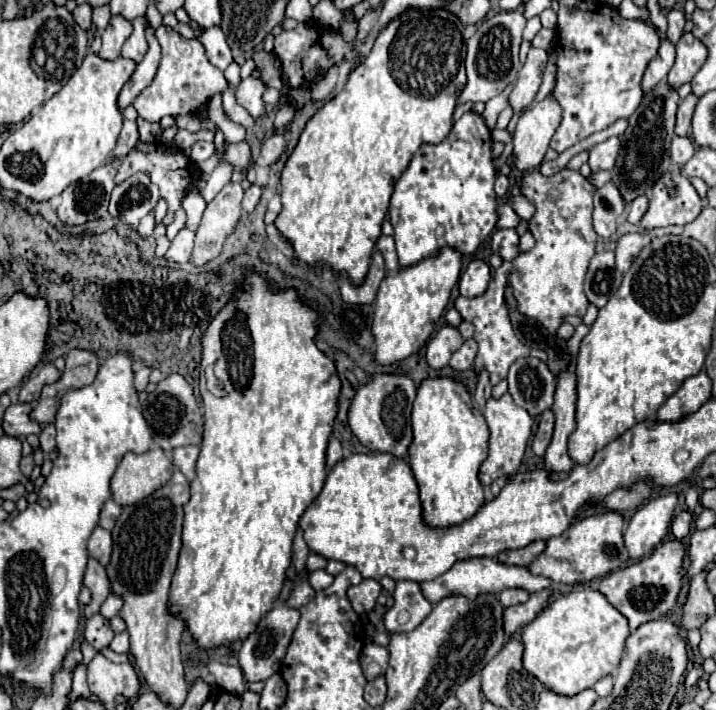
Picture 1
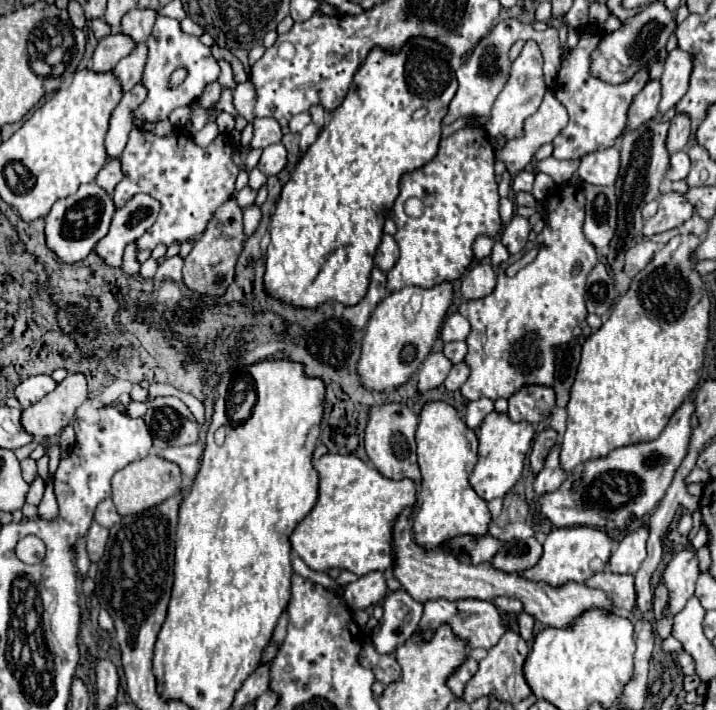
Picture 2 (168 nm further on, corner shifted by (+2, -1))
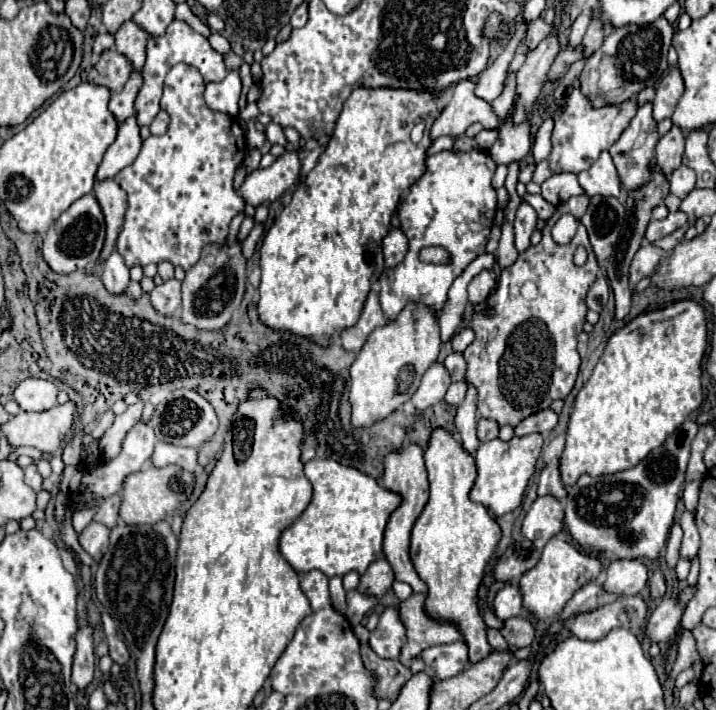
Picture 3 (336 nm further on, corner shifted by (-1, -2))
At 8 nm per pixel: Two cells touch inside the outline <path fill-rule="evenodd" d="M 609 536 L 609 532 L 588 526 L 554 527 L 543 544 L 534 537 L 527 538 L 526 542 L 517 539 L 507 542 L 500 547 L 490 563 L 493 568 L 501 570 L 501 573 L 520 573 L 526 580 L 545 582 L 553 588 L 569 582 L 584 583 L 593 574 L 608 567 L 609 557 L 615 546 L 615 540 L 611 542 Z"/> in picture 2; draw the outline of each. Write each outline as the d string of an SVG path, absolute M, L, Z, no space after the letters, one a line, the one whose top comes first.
M575 526L571 528L554 527L543 542L541 559L533 568L522 572L523 578L533 582L545 582L546 585L557 588L569 582L584 583L593 574L608 567L615 540L611 542L611 534L597 528L588 526Z
M527 538L527 541L513 539L501 546L494 558L490 560L493 568L501 573L520 573L533 568L541 559L543 546L537 539Z

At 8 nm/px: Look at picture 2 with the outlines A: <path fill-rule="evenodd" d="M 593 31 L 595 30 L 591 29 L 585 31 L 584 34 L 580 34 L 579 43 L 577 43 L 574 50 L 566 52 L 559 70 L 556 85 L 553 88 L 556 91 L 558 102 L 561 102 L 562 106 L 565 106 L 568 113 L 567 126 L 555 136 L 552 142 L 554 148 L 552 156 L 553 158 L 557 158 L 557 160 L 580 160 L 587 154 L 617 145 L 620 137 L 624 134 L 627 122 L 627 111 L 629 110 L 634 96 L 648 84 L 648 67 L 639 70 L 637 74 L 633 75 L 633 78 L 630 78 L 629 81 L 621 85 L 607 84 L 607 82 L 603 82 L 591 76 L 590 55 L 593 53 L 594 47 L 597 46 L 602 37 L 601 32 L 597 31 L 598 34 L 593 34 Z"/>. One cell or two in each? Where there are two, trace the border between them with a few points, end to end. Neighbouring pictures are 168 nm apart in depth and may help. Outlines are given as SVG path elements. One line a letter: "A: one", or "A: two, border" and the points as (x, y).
A: one

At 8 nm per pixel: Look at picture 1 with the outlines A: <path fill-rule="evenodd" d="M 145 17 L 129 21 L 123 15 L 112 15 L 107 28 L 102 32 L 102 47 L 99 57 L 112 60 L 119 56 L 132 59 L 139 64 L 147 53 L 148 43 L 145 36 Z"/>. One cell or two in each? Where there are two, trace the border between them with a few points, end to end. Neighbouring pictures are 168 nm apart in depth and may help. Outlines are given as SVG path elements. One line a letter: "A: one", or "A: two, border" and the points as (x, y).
A: two, border (131, 21), (132, 30), (122, 45), (120, 55)

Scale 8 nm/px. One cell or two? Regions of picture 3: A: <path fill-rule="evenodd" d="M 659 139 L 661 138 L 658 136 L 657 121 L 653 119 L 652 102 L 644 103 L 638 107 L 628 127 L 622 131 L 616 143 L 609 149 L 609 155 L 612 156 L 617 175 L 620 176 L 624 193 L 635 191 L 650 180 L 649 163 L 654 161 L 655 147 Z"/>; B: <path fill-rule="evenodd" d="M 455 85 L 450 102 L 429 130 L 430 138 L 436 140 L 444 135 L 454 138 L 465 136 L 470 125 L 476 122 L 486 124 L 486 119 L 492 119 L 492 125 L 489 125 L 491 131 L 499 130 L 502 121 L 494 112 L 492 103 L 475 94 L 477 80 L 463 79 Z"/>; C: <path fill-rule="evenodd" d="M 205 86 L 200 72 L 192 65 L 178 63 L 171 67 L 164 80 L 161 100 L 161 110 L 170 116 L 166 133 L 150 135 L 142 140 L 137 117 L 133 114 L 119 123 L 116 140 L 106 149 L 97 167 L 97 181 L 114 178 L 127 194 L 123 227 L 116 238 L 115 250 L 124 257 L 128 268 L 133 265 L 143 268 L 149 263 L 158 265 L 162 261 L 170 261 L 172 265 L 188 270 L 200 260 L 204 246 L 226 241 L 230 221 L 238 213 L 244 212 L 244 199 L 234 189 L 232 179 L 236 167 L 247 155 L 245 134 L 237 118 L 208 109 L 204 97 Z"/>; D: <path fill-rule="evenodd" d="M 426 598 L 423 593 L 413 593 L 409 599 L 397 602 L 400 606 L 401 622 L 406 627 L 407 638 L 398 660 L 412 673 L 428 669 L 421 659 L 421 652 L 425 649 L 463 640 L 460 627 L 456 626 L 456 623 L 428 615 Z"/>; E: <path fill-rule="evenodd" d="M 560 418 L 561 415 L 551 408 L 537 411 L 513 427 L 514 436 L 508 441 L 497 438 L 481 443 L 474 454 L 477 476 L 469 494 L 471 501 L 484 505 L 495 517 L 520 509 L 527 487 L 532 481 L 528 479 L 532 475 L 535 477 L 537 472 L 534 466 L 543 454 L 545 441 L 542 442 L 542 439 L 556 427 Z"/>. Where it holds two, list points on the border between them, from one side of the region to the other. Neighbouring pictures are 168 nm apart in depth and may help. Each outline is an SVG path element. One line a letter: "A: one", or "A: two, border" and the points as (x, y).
A: one
B: one
C: two, border (143, 140), (133, 160), (112, 177)
D: one
E: two, border (514, 436), (532, 432), (539, 432), (544, 436)

